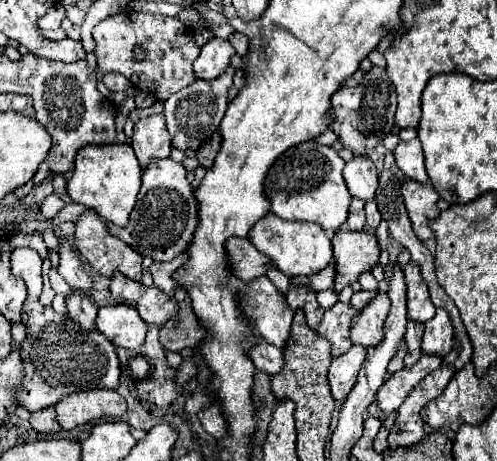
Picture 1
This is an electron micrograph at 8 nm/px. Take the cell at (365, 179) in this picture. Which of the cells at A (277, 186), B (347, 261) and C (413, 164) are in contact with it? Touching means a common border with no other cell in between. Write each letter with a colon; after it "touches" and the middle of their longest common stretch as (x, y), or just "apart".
A: touches (345, 181)
B: apart
C: apart

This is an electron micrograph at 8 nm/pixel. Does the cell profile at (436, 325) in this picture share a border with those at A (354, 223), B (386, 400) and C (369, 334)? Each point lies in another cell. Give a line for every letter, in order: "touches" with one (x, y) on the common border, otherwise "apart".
A: apart
B: touches (433, 354)
C: apart

